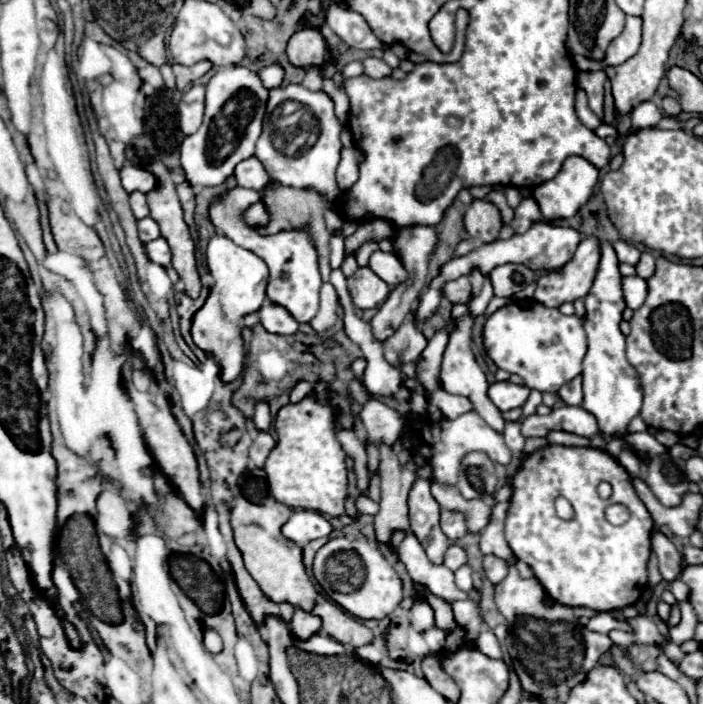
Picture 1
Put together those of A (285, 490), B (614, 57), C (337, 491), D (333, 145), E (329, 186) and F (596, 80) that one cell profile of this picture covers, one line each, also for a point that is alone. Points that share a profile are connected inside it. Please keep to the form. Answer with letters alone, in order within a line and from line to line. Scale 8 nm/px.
A C
B
D E
F

